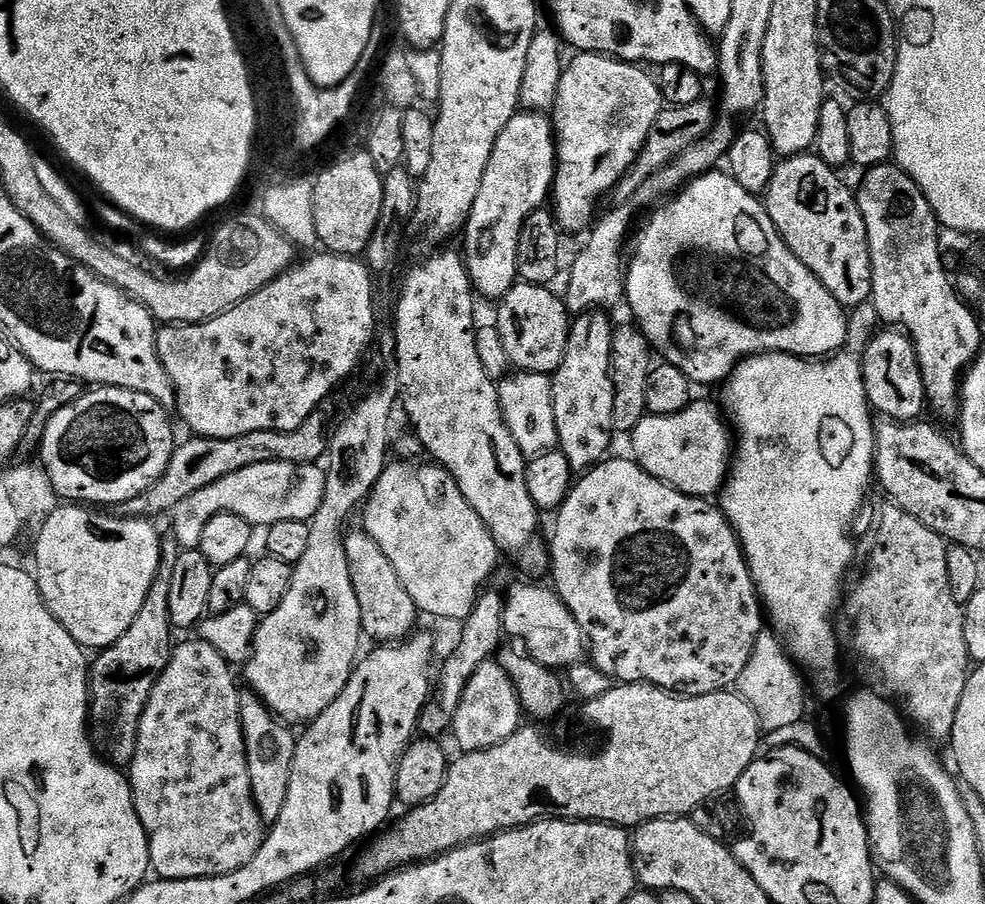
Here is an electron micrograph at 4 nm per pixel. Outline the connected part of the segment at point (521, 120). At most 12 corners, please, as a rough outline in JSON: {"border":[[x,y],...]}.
{"border":[[547,115],[498,134],[462,229],[477,293],[518,283],[518,234],[556,177]]}

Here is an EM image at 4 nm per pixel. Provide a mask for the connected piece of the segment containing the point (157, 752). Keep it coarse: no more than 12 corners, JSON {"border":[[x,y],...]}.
{"border":[[177,643],[126,775],[161,880],[262,846],[241,689]]}

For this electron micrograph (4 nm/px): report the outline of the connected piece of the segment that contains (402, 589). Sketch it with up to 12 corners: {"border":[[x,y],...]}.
{"border":[[363,530],[344,537],[363,635],[408,639],[417,627],[390,558]]}

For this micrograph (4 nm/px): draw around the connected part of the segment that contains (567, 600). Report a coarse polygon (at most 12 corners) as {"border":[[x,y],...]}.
{"border":[[573,483],[554,591],[613,681],[731,689],[762,631],[711,499]]}

